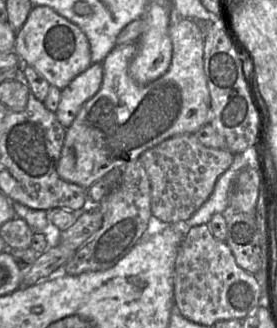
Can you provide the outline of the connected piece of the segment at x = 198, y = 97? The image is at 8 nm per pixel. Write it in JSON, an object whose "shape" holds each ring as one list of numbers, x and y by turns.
{"shape":[[181,18,170,22,172,60,169,69,157,80,139,85,129,73,129,66,137,53,137,43,116,46,103,60,103,80,98,92,81,107,74,121,66,128,65,139,56,170,64,181,88,189,116,167,134,161,146,150,177,135,193,134,209,123,210,94,204,74,203,33,198,22]]}

